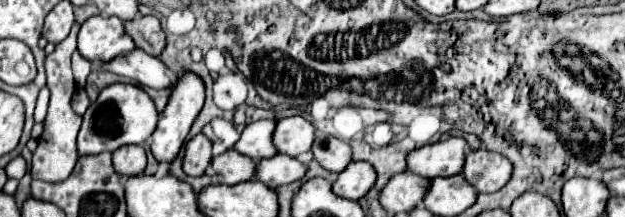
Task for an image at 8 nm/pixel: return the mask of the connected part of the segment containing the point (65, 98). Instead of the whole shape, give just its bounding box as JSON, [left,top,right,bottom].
[31,22,81,181]

